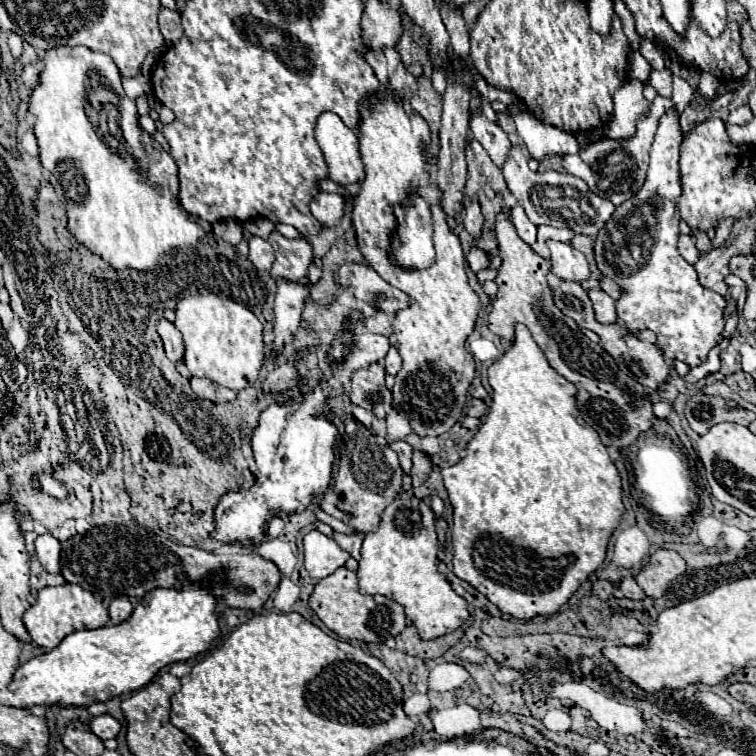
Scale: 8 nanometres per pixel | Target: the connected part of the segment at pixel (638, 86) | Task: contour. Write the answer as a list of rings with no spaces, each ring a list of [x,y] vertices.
[[[640,80],[626,82],[614,96],[614,118],[604,128],[604,136],[612,140],[626,140],[634,136],[636,122],[648,110],[650,102],[642,96],[644,84]]]

